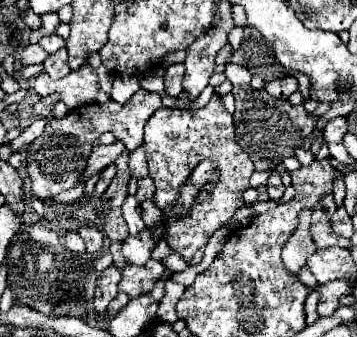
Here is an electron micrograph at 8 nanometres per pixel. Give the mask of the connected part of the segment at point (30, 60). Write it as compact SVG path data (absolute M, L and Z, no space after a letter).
M28 45L22 51L22 65L34 65L34 63L42 63L48 57L48 53L40 47L40 45Z

